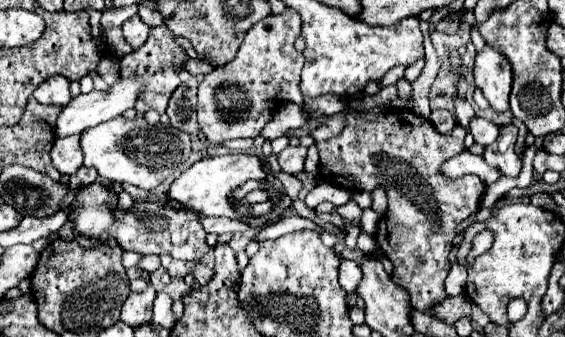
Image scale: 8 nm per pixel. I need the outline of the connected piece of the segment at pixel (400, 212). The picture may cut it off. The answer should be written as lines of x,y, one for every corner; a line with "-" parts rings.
388,108
376,118
366,118
360,112
346,114
342,110
328,116
320,128
310,132
318,142
320,176
348,190
386,190
388,210
374,234
376,246
394,264
392,280
408,290
412,306
436,318
434,306
448,298
444,280
450,270
448,254
458,234
456,228
480,210
486,190
486,184
478,176
468,174
448,180
438,170
442,162
466,150
466,130
456,124
452,132
440,134
426,118
400,108

